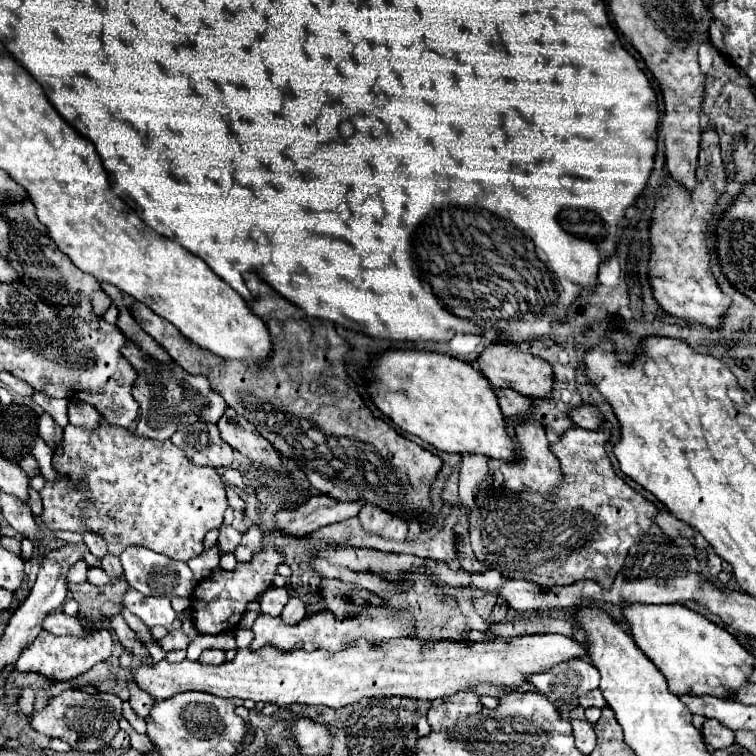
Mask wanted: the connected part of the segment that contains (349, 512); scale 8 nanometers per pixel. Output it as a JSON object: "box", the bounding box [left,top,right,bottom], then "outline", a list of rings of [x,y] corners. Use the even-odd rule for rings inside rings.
{"box":[276,496,364,538],"outline":[[[314,496],[306,502],[306,506],[300,506],[292,512],[278,512],[276,514],[276,528],[284,532],[284,538],[304,536],[310,534],[322,526],[348,520],[358,514],[360,506],[364,506],[362,500],[358,502],[338,502],[330,496]]]}

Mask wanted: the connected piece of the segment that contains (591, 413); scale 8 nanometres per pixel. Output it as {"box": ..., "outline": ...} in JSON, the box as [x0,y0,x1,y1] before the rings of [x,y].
{"box":[568,404,602,430],"outline":[[[588,404],[572,408],[568,412],[568,418],[574,422],[574,426],[584,428],[584,430],[598,430],[598,426],[602,424],[602,418],[600,418],[598,410],[592,408],[592,406],[588,406]]]}

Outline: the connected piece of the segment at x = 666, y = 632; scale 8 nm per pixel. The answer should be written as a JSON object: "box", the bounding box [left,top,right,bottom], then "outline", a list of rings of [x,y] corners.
{"box":[622,604,754,698],"outline":[[[626,604],[622,606],[622,614],[630,626],[630,634],[636,646],[666,676],[670,692],[728,698],[730,688],[748,684],[748,676],[754,670],[754,654],[742,648],[738,640],[724,628],[712,624],[708,618],[696,614],[684,604]]]}

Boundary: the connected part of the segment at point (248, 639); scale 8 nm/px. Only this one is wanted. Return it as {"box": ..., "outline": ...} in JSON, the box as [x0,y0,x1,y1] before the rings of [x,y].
{"box":[235,628,254,648],"outline":[[[240,628],[236,631],[235,639],[238,648],[246,648],[252,643],[254,634],[250,629]]]}

